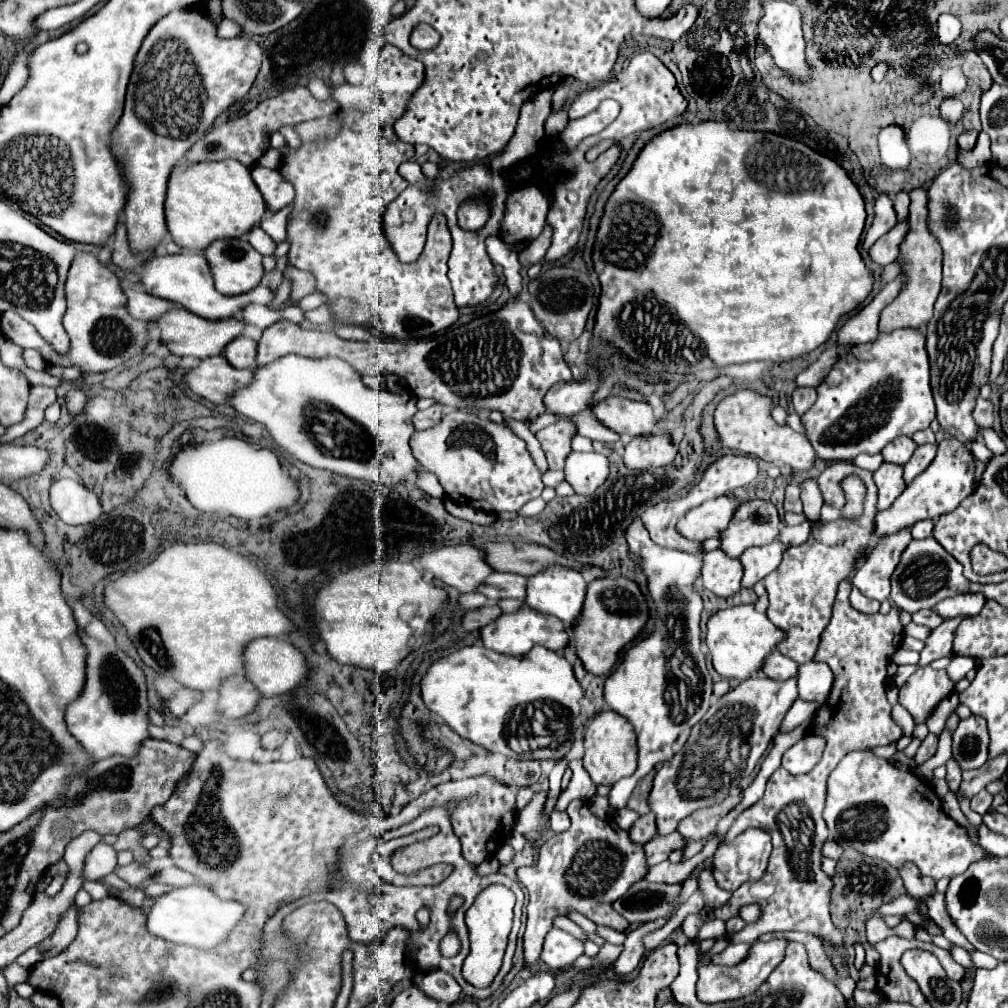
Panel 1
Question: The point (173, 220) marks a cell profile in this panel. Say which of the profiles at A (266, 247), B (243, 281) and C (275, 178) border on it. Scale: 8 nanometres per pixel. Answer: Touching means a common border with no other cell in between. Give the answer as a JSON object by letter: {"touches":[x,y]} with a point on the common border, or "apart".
{"A":{"touches":[251,228]},"B":{"touches":[220,239]},"C":{"touches":[259,190]}}

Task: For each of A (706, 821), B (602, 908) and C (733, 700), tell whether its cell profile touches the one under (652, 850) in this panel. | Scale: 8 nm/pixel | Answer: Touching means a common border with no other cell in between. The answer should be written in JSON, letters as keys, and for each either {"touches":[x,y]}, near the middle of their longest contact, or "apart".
{"A":{"touches":[681,836]},"B":{"touches":[645,856]},"C":{"touches":[667,834]}}

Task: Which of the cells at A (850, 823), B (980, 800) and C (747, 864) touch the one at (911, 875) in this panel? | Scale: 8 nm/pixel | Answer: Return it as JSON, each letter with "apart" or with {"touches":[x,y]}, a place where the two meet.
{"A":{"touches":[919,870]},"B":"apart","C":"apart"}

